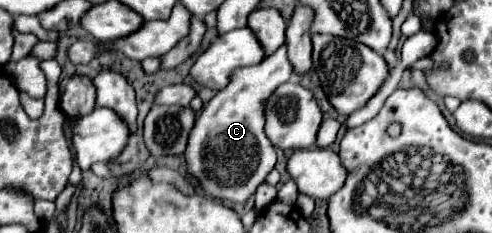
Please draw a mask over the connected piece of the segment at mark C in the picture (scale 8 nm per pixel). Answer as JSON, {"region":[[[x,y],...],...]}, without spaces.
{"region":[[[281,46],[261,64],[235,70],[231,82],[203,106],[203,112],[189,134],[185,162],[187,172],[199,180],[207,196],[245,204],[275,168],[277,152],[265,136],[265,104],[283,82],[291,80],[291,76],[293,68],[287,60],[287,50]]]}

